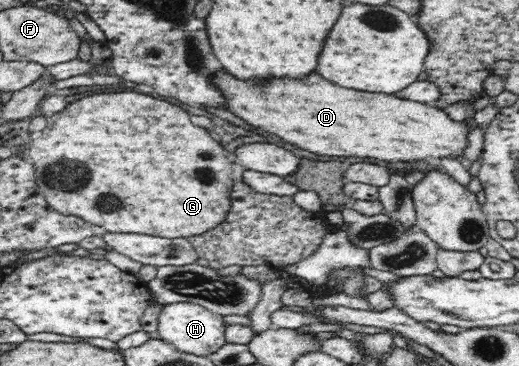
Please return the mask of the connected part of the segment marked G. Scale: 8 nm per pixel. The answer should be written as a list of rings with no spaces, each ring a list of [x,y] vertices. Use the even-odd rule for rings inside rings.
[[[142,93],[92,95],[68,104],[60,113],[45,116],[44,129],[30,135],[24,156],[38,175],[44,175],[44,169],[56,163],[52,171],[46,173],[48,185],[64,191],[78,191],[102,213],[118,209],[138,209],[146,211],[146,215],[158,213],[158,227],[152,229],[156,233],[146,235],[168,239],[191,238],[214,229],[226,219],[230,211],[230,193],[235,183],[232,180],[233,163],[222,144],[214,141],[206,129],[192,125],[190,117],[180,107]],[[76,161],[84,163],[88,171],[78,171]]]

